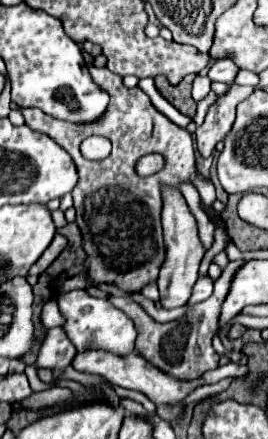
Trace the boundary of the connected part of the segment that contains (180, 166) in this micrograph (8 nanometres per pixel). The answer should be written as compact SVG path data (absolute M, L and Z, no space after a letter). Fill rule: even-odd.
M88 63L88 71L92 79L110 95L110 107L104 113L104 119L92 125L76 125L52 119L36 109L24 109L22 115L30 129L46 133L62 149L66 149L78 167L80 179L72 197L76 223L84 237L84 251L88 253L86 273L98 283L108 283L124 293L132 293L140 291L150 281L156 281L156 275L160 273L164 263L160 187L164 183L172 183L172 187L178 187L180 181L190 183L196 169L194 141L186 129L164 117L140 87L128 89L122 83L122 77L108 71L108 67L94 67ZM90 135L110 139L112 151L106 159L90 161L82 157L80 143ZM148 153L160 153L164 157L164 169L150 177L142 177L136 173L136 163Z

